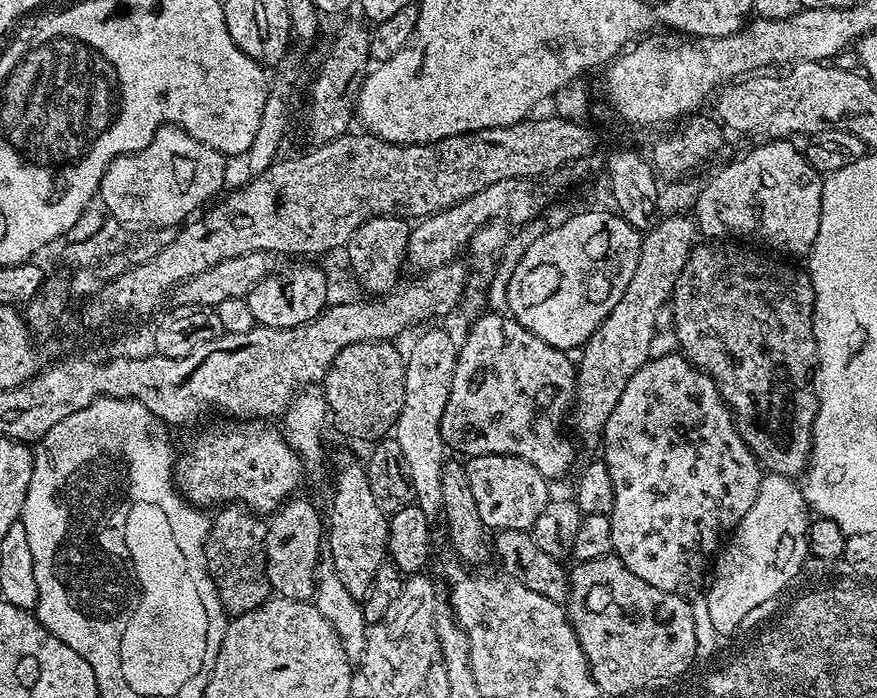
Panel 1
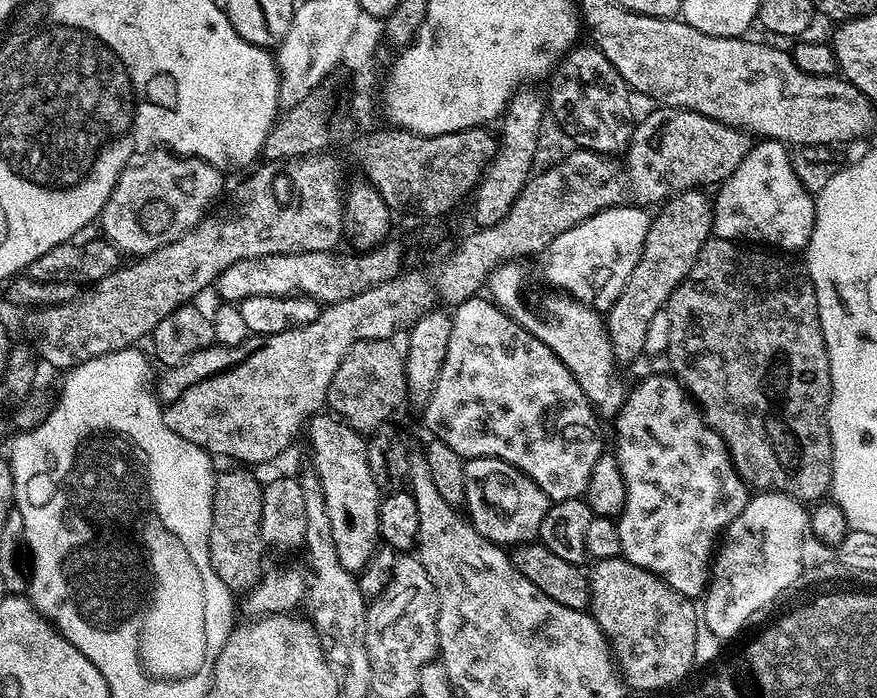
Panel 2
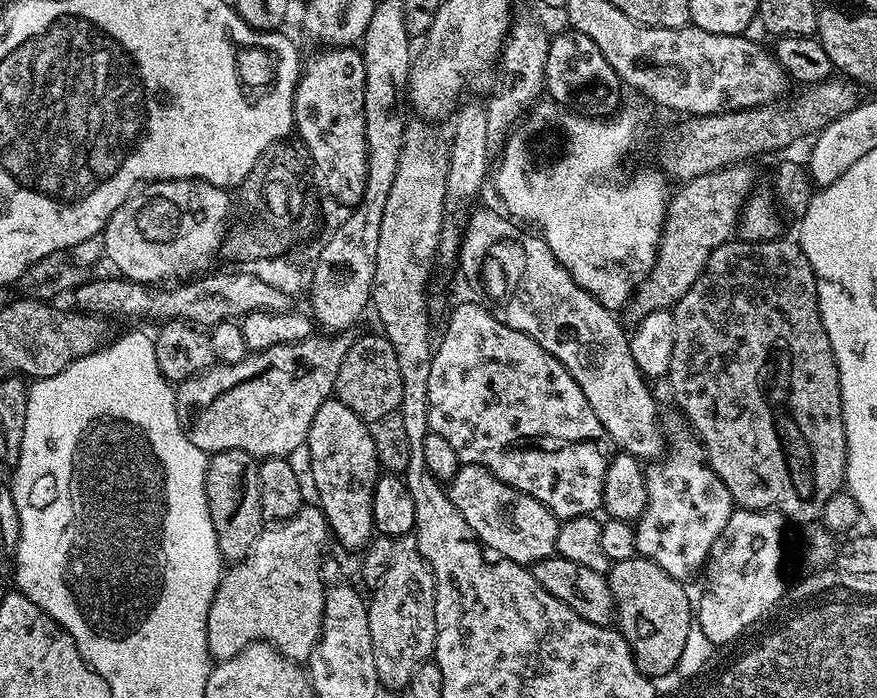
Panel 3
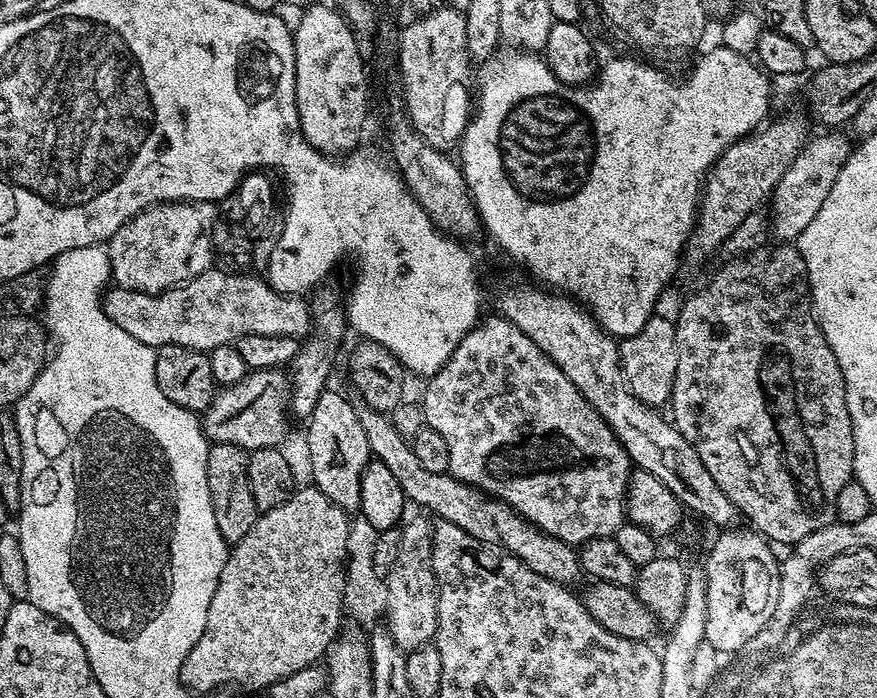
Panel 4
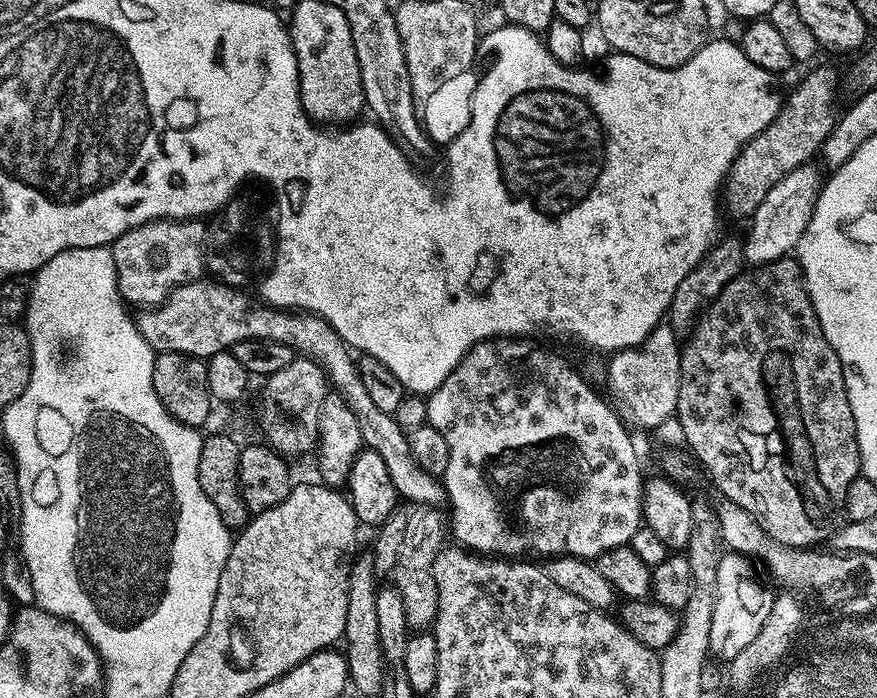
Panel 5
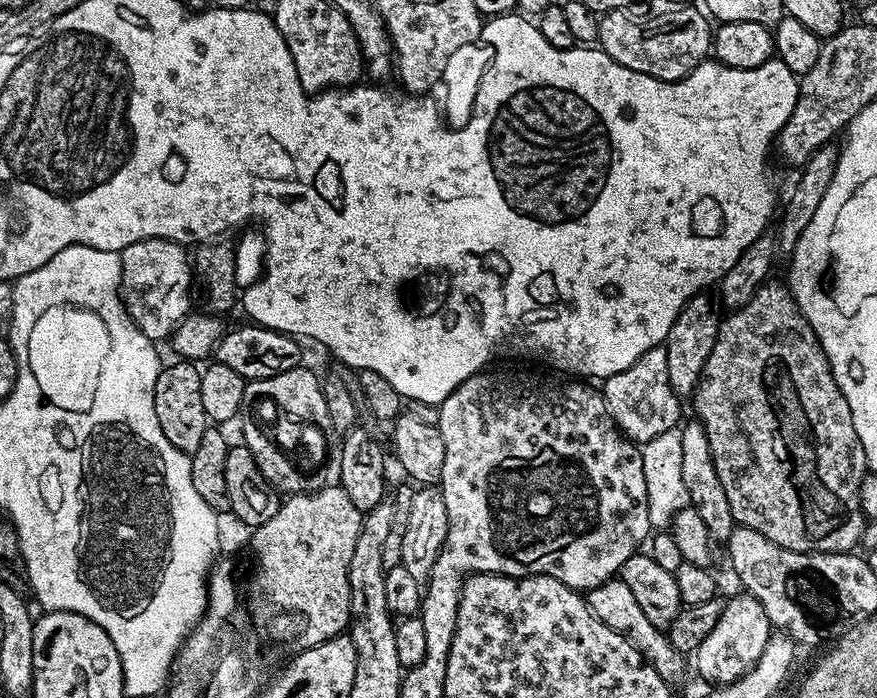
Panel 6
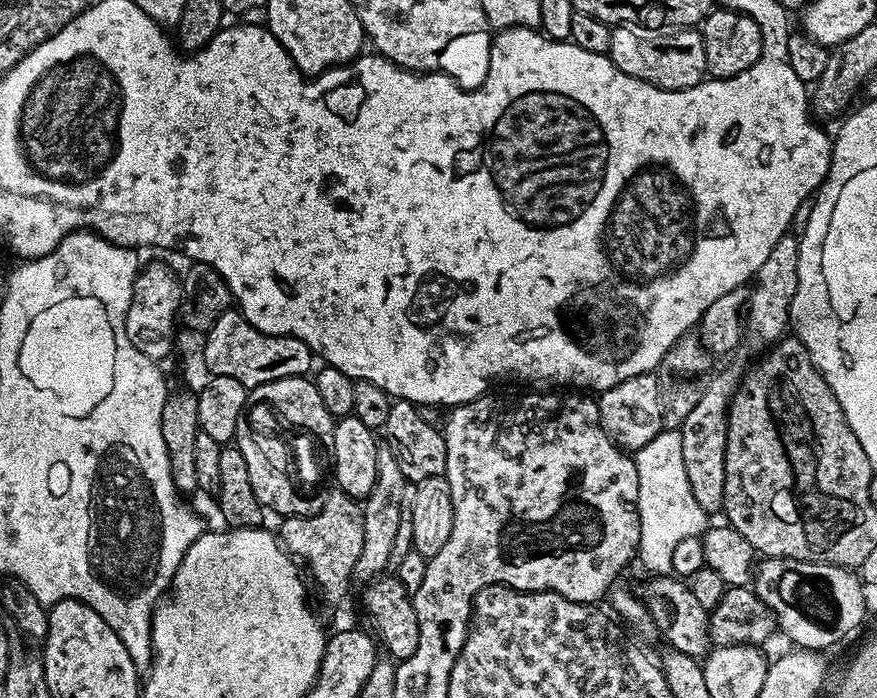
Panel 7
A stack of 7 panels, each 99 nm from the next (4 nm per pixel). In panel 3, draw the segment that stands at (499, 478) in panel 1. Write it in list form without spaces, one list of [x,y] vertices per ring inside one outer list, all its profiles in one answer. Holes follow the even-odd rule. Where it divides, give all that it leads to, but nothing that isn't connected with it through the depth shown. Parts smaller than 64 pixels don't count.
[[[461,464],[453,480],[447,481],[446,491],[450,502],[466,518],[470,530],[485,549],[493,548],[497,557],[516,564],[531,566],[539,560],[557,555],[556,543],[561,521],[538,498],[514,490],[490,470],[477,464]]]

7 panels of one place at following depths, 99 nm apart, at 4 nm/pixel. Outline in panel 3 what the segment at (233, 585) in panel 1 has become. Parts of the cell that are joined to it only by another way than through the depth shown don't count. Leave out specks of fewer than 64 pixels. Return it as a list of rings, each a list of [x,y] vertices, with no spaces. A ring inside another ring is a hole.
[[[222,450],[208,457],[206,470],[206,498],[210,510],[210,522],[214,522],[214,534],[221,557],[228,562],[239,562],[246,558],[253,542],[260,536],[266,517],[260,511],[260,469],[257,457],[246,454],[246,450]]]

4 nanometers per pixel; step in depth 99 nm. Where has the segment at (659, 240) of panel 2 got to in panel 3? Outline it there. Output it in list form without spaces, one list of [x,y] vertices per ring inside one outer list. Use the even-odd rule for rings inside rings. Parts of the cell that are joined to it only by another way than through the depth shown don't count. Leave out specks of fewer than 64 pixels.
[[[748,162],[731,164],[729,168],[714,170],[681,183],[677,192],[675,189],[668,203],[660,244],[656,247],[654,266],[626,305],[629,321],[635,322],[646,318],[646,314],[654,314],[654,310],[675,306],[682,294],[698,282],[710,254],[737,235],[740,212],[757,187],[756,172],[752,167]]]

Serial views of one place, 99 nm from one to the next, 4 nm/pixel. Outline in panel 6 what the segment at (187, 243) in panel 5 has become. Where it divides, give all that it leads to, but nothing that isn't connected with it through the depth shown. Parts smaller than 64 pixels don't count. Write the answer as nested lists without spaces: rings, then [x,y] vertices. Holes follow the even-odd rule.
[[[146,238],[120,253],[120,295],[124,309],[138,330],[153,342],[167,341],[194,304],[194,273],[190,252],[183,244],[162,238]]]

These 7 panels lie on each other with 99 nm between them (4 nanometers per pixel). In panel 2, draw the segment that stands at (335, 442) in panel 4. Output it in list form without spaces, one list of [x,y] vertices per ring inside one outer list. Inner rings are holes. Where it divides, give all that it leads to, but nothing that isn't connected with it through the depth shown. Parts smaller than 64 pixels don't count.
[[[317,414],[310,421],[312,428],[312,460],[325,495],[338,559],[346,570],[359,574],[371,562],[381,543],[378,514],[382,493],[370,474],[368,446],[365,437],[335,414]]]

